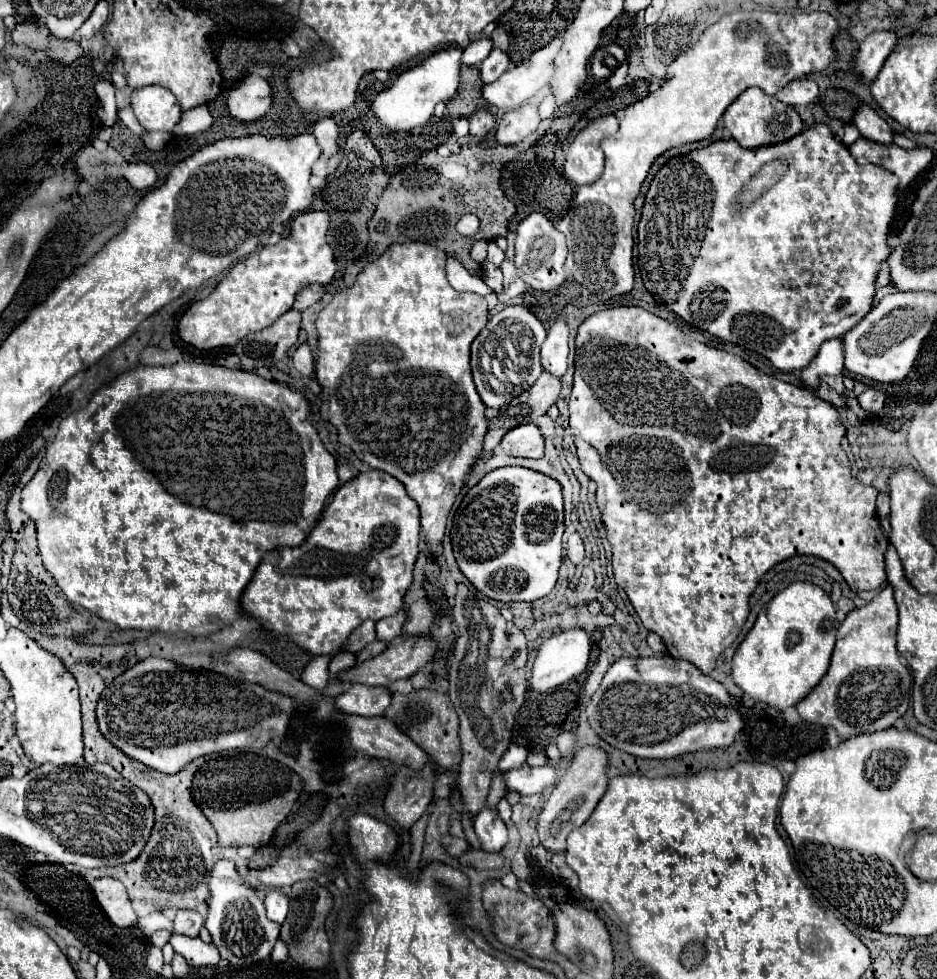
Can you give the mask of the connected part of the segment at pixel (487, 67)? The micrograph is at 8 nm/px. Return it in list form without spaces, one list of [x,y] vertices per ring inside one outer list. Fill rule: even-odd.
[[[494,49],[480,65],[480,75],[484,83],[496,81],[508,67],[508,55],[502,49]]]

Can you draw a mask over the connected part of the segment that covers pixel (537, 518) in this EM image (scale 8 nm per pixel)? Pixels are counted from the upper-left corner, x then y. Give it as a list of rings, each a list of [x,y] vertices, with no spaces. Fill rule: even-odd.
[[[500,467],[464,495],[450,541],[464,577],[488,599],[508,603],[536,601],[554,589],[562,563],[562,535],[562,487],[532,469]]]

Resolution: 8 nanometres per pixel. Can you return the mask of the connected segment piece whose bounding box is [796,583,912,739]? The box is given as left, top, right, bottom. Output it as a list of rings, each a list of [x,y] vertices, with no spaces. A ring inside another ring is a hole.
[[[888,583],[868,605],[854,609],[838,627],[830,669],[796,709],[806,723],[834,727],[840,739],[888,729],[910,705],[910,671],[896,651],[898,609]]]

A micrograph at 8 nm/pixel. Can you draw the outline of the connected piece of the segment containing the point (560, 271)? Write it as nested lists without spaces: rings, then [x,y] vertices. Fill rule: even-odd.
[[[532,213],[518,225],[518,229],[516,229],[516,255],[514,255],[514,263],[516,263],[520,279],[524,283],[528,283],[532,289],[542,291],[542,293],[550,293],[550,291],[556,291],[560,285],[564,285],[564,281],[568,279],[566,263],[564,263],[566,255],[568,255],[566,239],[552,225],[552,221],[546,215]]]

